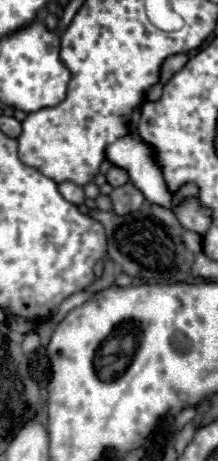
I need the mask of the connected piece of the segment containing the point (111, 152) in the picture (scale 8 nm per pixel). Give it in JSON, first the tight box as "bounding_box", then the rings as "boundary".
{"bounding_box":[106,134,172,208],"boundary":[[[126,134],[108,146],[106,156],[114,166],[126,168],[126,172],[130,172],[132,184],[140,188],[148,202],[170,208],[172,194],[166,190],[162,172],[154,164],[152,148],[148,144],[142,144],[140,138]]]}

